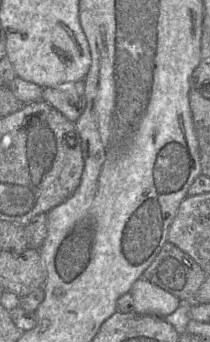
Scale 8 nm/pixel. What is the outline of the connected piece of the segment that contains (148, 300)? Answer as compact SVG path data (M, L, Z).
M144 278L135 281L130 293L134 301L134 311L142 315L164 318L173 313L181 302L178 297Z

